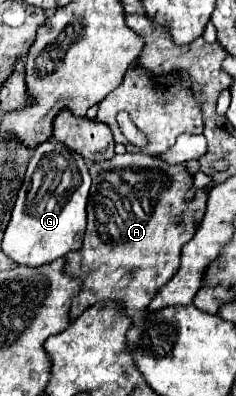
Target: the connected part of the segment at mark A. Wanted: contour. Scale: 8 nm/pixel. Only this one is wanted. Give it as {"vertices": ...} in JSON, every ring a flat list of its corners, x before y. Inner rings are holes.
{"vertices":[[116,154,114,158,110,160,104,160,104,162,94,162,90,164,90,176,92,176,92,190,90,190,90,202,88,202,88,226,86,226,86,234,84,234,84,248,76,250,76,252,70,252,66,256,66,268,70,274,74,276,82,276,84,280,84,286,82,286,82,292,78,294,78,298,72,302,72,312,70,316,72,318,78,318,88,306,96,304,96,302,102,302,102,300,122,300,126,304,126,314,128,316,134,316,136,310,144,310,150,300,158,294,158,290,174,276,174,272,178,272,180,268,180,256,182,256,182,246,194,236,194,228,196,228,196,222,204,216,204,210,206,210,206,200,208,200,208,188,198,188,194,192,194,198,192,200,186,200,186,194,192,190,194,186,194,176,186,170,184,164,168,164,166,160,158,158,158,156,148,156,148,154]]}

